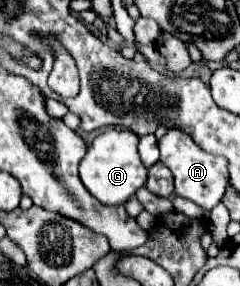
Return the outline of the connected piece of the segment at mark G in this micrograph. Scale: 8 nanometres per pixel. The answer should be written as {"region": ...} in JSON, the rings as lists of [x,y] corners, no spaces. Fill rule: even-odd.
{"region":[[[108,129],[100,133],[88,147],[86,157],[80,161],[80,179],[84,187],[104,205],[126,203],[148,179],[148,169],[142,167],[138,155],[138,135],[130,129]]]}

